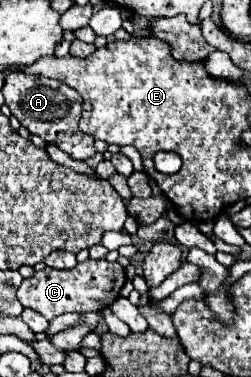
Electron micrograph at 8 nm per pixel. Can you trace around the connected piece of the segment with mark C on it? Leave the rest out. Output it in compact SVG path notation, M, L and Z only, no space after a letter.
M87 259L67 271L45 267L43 271L37 271L33 277L23 279L21 287L17 289L17 299L23 307L35 309L47 321L51 321L63 313L85 313L105 309L119 297L119 291L125 285L125 281L125 269L117 261L109 263L107 259Z

